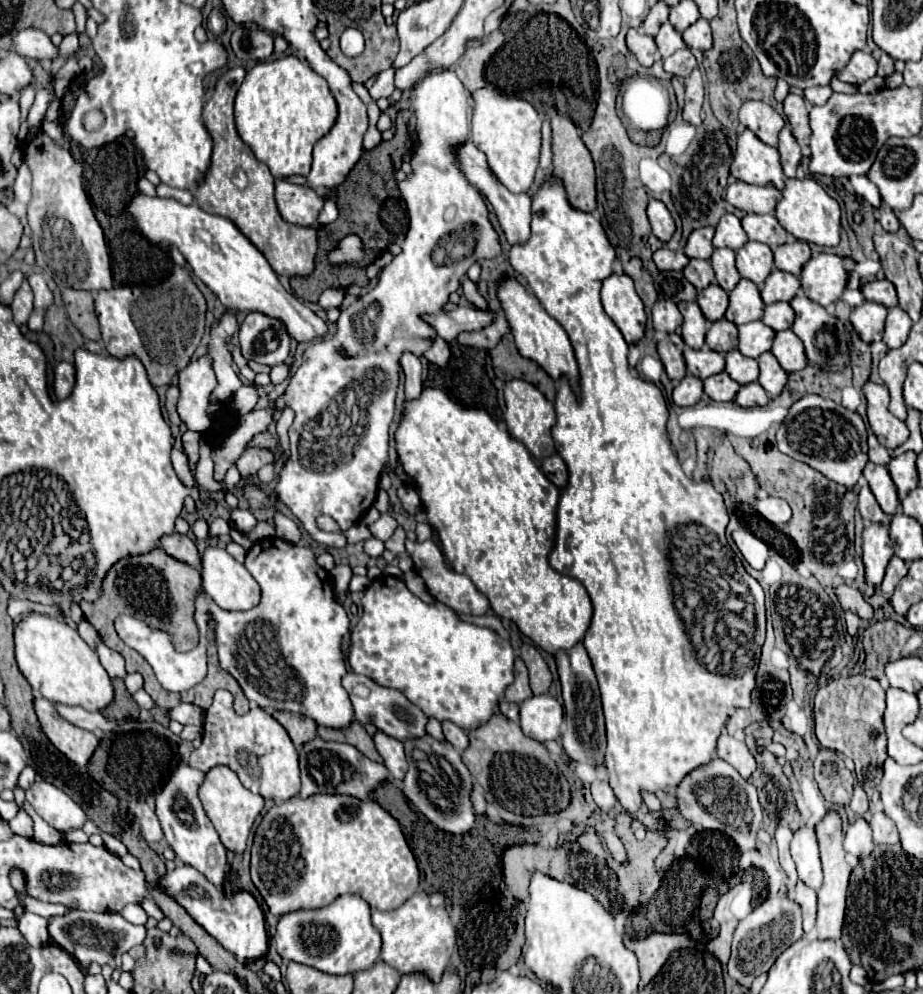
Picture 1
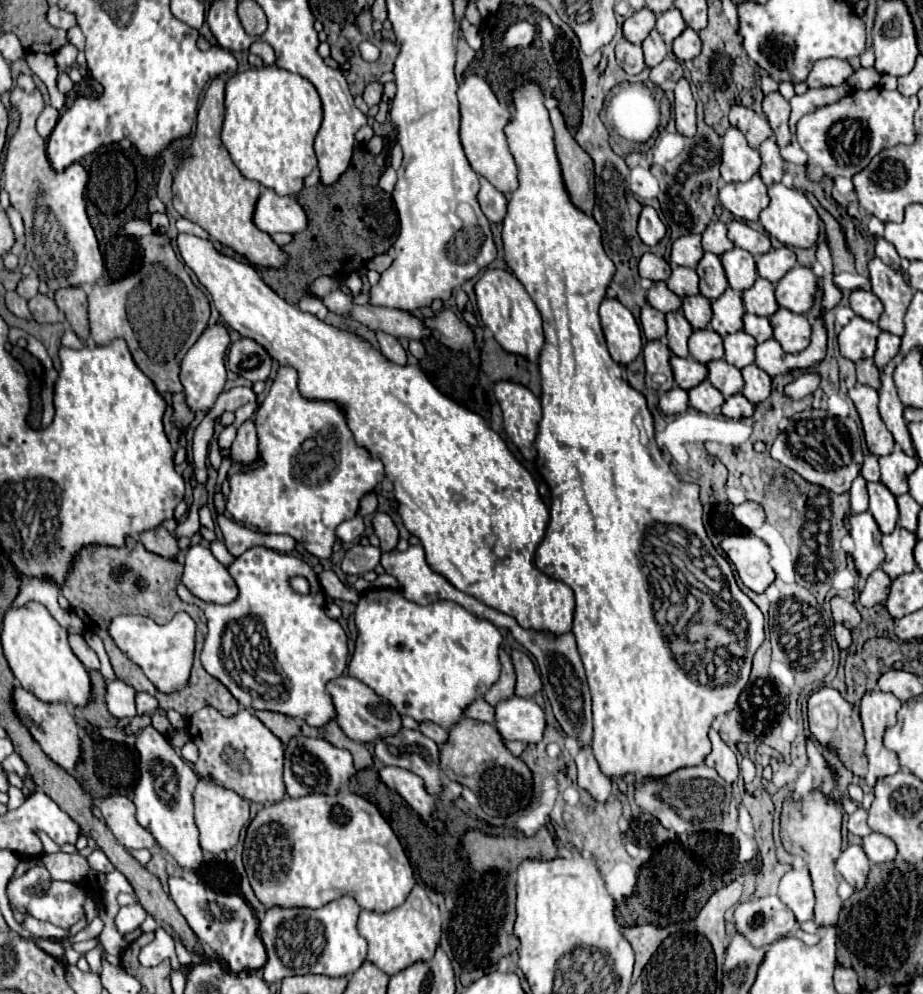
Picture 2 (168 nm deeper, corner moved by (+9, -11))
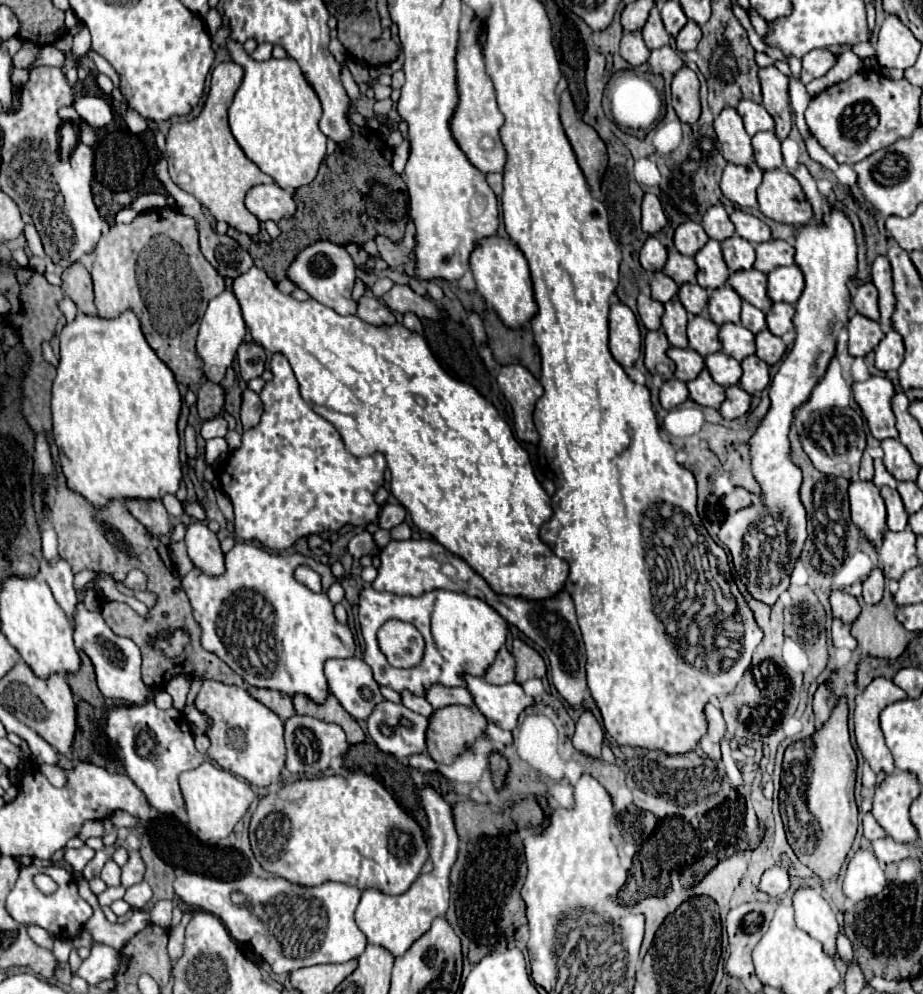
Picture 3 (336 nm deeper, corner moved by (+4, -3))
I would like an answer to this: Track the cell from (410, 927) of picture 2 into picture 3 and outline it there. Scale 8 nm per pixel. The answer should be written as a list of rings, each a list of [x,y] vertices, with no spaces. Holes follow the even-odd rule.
[[[421,788],[421,798],[425,806],[425,814],[429,820],[429,844],[433,848],[433,870],[429,874],[421,874],[407,892],[399,896],[383,894],[377,888],[367,888],[361,894],[361,902],[355,912],[355,922],[359,930],[367,936],[367,942],[387,948],[393,956],[403,956],[407,948],[423,936],[431,922],[437,916],[445,916],[449,906],[449,872],[457,858],[457,846],[459,840],[453,840],[453,836],[441,836],[441,796],[433,788]]]

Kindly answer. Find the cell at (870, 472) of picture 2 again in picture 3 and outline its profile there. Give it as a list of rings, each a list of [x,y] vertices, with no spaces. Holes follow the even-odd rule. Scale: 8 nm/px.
[[[875,460],[875,474],[873,474],[873,484],[875,486],[889,486],[889,488],[895,488],[897,486],[897,480],[887,472],[887,468],[883,466],[881,460]]]

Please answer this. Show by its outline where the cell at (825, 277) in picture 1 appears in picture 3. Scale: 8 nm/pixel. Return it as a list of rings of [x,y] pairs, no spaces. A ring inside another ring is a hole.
[[[795,264],[775,268],[773,272],[767,274],[767,296],[771,298],[771,302],[795,304],[803,292],[803,286],[805,286],[803,274]]]

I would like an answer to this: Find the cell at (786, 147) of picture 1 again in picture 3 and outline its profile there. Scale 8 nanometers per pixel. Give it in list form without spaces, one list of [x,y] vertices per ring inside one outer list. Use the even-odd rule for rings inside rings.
[[[757,132],[753,138],[753,156],[761,170],[773,170],[783,166],[781,156],[781,144],[775,136],[775,132]]]

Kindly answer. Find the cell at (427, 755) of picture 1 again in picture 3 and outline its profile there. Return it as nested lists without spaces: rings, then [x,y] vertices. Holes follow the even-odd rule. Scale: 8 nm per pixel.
[[[381,702],[367,718],[367,732],[387,754],[405,758],[425,752],[427,718],[397,702]]]

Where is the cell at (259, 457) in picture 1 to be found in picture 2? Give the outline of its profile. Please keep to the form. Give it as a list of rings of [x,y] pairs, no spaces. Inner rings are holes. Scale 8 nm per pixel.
[[[250,420],[238,428],[236,440],[230,448],[230,460],[238,464],[254,464],[258,460],[258,436]]]

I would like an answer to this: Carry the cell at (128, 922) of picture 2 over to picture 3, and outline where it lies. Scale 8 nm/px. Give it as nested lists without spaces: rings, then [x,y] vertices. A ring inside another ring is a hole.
[[[145,880],[127,888],[125,902],[129,906],[133,906],[133,908],[145,908],[149,900],[151,900],[151,886]]]

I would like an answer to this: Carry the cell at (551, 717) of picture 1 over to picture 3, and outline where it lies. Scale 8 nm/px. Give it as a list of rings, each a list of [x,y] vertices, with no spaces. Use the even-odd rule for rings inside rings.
[[[463,676],[467,690],[473,696],[475,706],[483,712],[487,722],[497,724],[503,730],[513,730],[517,726],[517,716],[523,708],[533,704],[533,698],[523,692],[517,682],[493,686],[477,676]]]

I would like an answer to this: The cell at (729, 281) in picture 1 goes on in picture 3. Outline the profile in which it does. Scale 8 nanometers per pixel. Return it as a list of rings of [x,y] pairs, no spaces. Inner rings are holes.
[[[709,240],[695,256],[697,262],[697,282],[701,288],[715,290],[727,284],[729,268],[721,254],[721,244],[717,240]]]

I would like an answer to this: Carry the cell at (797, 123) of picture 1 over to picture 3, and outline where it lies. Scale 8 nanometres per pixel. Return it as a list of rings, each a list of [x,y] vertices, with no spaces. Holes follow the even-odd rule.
[[[775,66],[759,68],[759,82],[763,92],[763,106],[775,120],[775,134],[783,140],[791,130],[791,108],[789,108],[789,80]]]

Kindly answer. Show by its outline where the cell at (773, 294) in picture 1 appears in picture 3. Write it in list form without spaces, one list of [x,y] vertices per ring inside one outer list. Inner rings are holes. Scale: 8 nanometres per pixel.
[[[755,268],[731,272],[727,284],[749,304],[767,312],[771,308],[771,300],[767,296],[767,276]]]

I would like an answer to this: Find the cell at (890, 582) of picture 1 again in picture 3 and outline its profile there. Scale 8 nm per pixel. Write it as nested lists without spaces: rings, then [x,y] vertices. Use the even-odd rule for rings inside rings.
[[[873,568],[869,578],[863,582],[863,600],[867,604],[877,604],[883,598],[883,570],[881,568]]]

